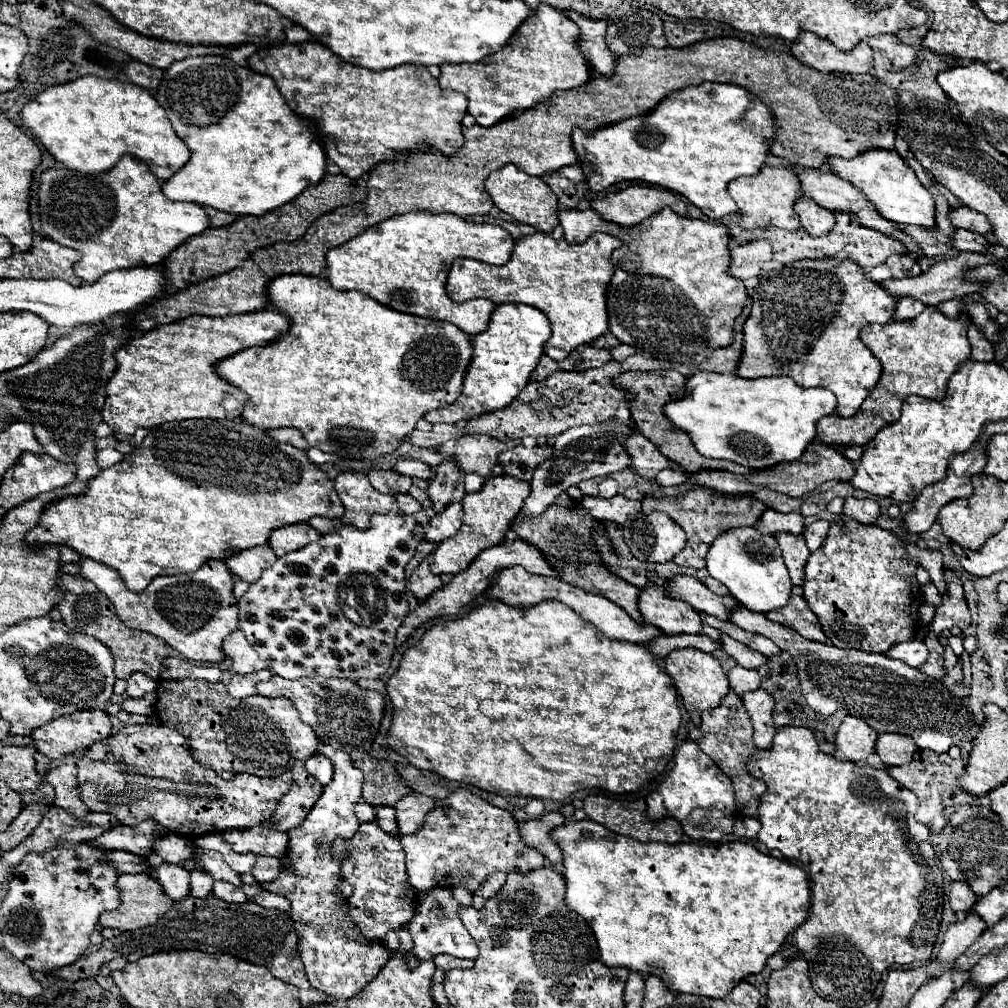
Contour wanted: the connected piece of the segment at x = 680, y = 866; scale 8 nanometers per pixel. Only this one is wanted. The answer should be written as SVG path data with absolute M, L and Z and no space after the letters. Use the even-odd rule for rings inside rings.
M583 820L583 822L567 822L565 826L559 826L557 830L551 830L553 842L559 844L563 852L563 866L565 866L565 882L567 882L567 892L565 892L565 904L571 906L577 914L581 914L597 940L599 952L601 952L601 962L605 966L615 966L615 968L627 968L631 972L643 972L645 976L659 976L663 978L663 984L671 992L681 992L681 994L695 994L695 996L707 996L707 998L725 998L743 978L749 974L757 974L763 970L767 958L775 954L785 938L805 922L809 908L811 908L811 898L809 898L809 882L807 874L791 864L789 860L775 858L769 854L759 852L751 842L679 842L679 844L661 844L661 842L637 842L633 838L625 838L621 834L613 834L613 830L607 830L605 826L593 822L593 820Z

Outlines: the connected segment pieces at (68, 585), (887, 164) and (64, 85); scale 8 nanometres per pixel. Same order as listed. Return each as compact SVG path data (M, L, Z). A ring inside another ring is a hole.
M61 574L59 576L59 588L63 592L63 600L57 604L57 610L63 616L65 626L71 632L83 632L89 636L95 636L99 642L103 642L113 658L115 658L115 676L127 680L133 672L143 672L151 676L153 680L159 678L159 668L163 658L167 656L167 646L161 642L161 638L141 632L141 630L129 630L121 620L115 618L113 606L109 606L109 600L105 594L101 594L89 580L83 580L81 576L73 574Z
M865 150L855 158L839 158L833 156L827 160L827 166L839 178L851 182L883 216L897 224L917 224L925 228L935 226L935 210L933 196L929 190L917 180L911 166L897 154L897 150Z
M79 76L77 80L59 82L49 88L45 88L41 94L37 94L31 102L27 102L21 110L21 126L31 130L35 138L39 138L45 146L45 150L61 162L65 168L75 172L105 172L115 166L115 162L123 154L131 154L145 162L149 170L159 178L171 178L187 160L189 160L189 148L183 144L183 140L171 130L171 122L165 114L165 110L157 104L157 100L141 86L121 80L105 80L95 76Z

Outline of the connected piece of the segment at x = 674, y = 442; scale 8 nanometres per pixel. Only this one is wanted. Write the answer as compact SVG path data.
M657 370L657 372L623 372L619 374L617 378L613 378L615 386L619 386L621 390L633 394L633 400L629 402L629 410L631 410L631 418L637 426L637 430L647 438L651 440L659 452L663 452L671 462L679 464L685 472L697 472L697 470L729 470L729 472L753 472L749 468L743 468L743 466L737 466L737 464L731 464L731 462L725 462L725 460L709 460L701 454L697 454L693 442L689 442L689 436L683 432L683 430L677 430L671 422L667 422L665 414L663 414L663 406L675 398L681 398L681 394L685 392L685 376L681 376L679 372L675 370Z

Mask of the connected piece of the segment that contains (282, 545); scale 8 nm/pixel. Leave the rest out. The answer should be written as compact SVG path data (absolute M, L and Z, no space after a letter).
M307 522L299 524L289 524L283 528L275 528L269 532L269 546L277 556L285 556L293 550L299 550L315 540L319 540L321 534L311 528Z

